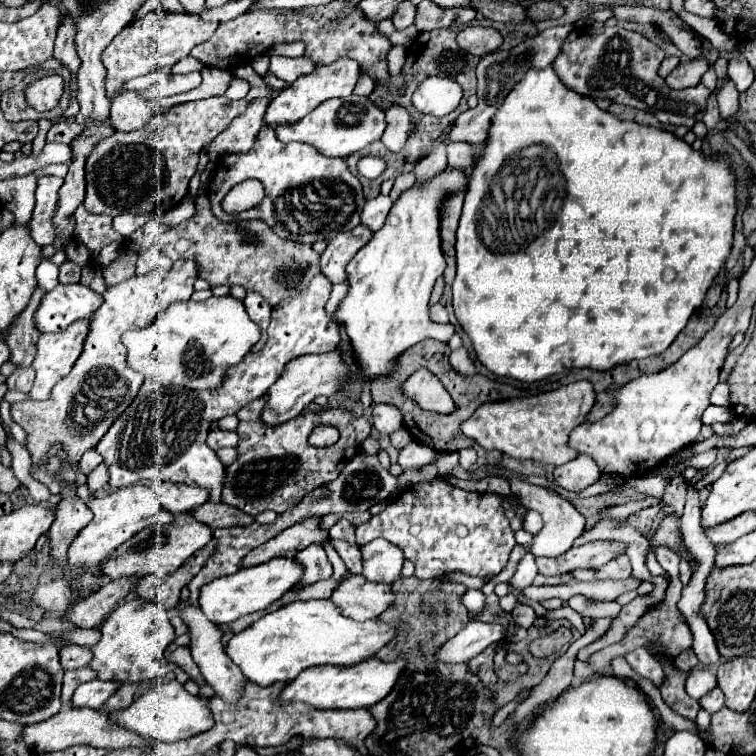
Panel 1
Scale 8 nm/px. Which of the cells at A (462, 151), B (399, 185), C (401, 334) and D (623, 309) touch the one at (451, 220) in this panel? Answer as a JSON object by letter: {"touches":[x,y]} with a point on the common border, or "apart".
{"A":"apart","B":"apart","C":{"touches":[440,230]},"D":{"touches":[455,253]}}

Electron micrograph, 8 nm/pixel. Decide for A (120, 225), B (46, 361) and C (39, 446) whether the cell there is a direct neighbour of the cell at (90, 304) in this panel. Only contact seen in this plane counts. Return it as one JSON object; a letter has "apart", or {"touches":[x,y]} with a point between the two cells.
{"A":"apart","B":{"touches":[66,326]},"C":{"touches":[99,307]}}

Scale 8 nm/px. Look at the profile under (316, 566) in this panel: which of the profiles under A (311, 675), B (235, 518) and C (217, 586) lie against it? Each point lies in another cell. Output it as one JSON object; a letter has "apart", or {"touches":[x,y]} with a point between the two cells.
{"A":"apart","B":"apart","C":{"touches":[303,568]}}

